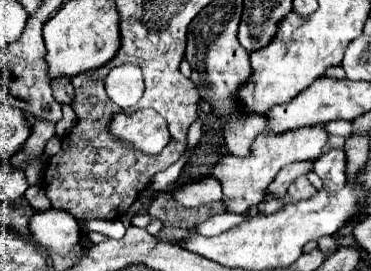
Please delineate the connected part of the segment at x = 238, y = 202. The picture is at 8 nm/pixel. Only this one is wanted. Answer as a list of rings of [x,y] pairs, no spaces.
[[[308,126],[308,128],[298,128],[298,130],[290,130],[286,134],[276,134],[276,136],[258,134],[258,138],[250,146],[250,156],[246,158],[238,158],[226,152],[218,160],[218,164],[210,170],[210,176],[222,184],[224,210],[234,214],[246,214],[252,206],[262,202],[264,190],[284,166],[292,162],[316,160],[324,150],[326,140],[328,140],[328,134],[324,132],[322,126]]]

